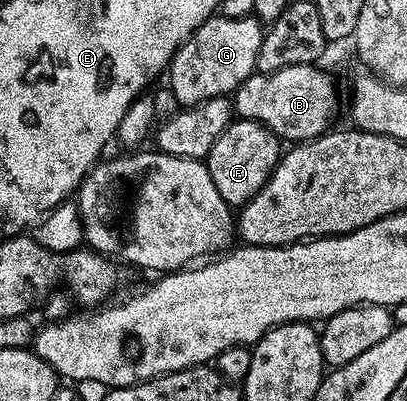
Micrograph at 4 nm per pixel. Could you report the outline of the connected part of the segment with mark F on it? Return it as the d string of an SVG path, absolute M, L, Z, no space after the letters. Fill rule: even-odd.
M234 119L204 158L216 191L231 207L241 207L251 201L268 183L272 171L278 166L280 138L258 121Z

